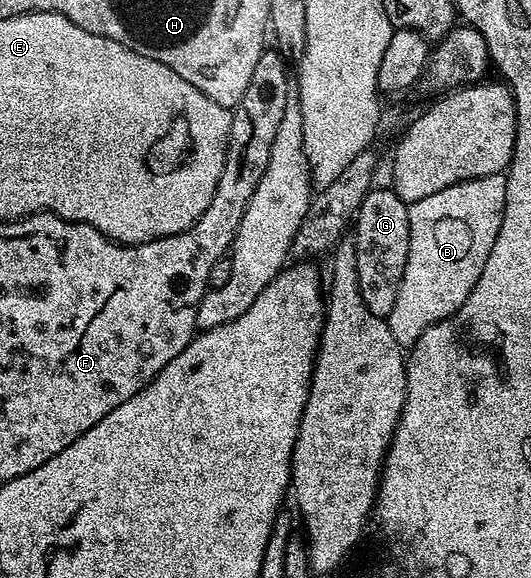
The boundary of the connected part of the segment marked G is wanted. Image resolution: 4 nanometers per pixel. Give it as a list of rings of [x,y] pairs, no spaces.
[[[375,186],[364,195],[358,207],[352,234],[356,245],[356,269],[360,273],[360,297],[364,297],[368,313],[376,313],[376,317],[386,320],[392,313],[392,305],[396,305],[404,265],[408,265],[410,226],[407,203],[389,186]]]

